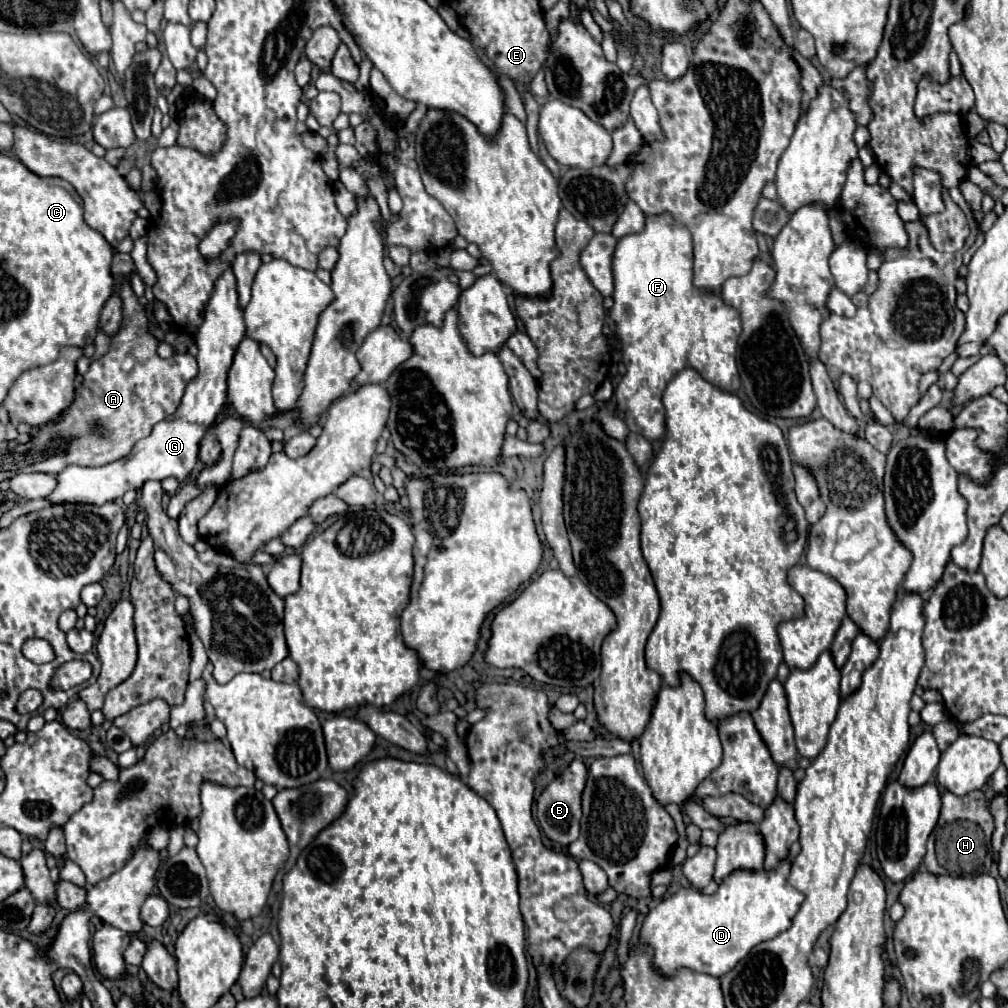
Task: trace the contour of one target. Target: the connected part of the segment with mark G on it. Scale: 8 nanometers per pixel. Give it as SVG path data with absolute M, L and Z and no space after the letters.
M224 271L214 285L214 293L206 305L204 323L196 333L198 345L198 375L186 385L184 397L178 409L154 425L152 433L140 439L132 453L124 459L100 465L100 467L80 467L72 465L60 473L58 487L46 497L50 505L60 503L88 503L88 505L104 505L106 501L120 499L130 489L140 489L146 481L162 481L166 477L176 477L178 481L186 481L190 471L198 461L198 443L204 437L206 429L214 423L216 415L226 403L226 377L234 359L234 351L244 339L244 319L238 307L236 295L236 277L232 271Z

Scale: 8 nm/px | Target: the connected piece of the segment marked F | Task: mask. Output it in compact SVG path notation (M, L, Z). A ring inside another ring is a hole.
M660 215L660 217L646 217L646 229L642 233L636 233L636 235L628 235L628 237L622 237L616 245L616 253L614 253L614 307L610 309L610 317L616 321L618 329L616 329L616 335L620 339L620 345L622 345L622 361L626 365L626 375L622 377L622 381L618 383L614 395L616 395L616 403L618 403L618 409L624 413L624 421L628 425L628 429L632 433L640 433L644 435L648 441L658 441L664 437L666 433L666 411L664 411L664 405L662 405L662 393L666 389L666 385L676 377L678 371L686 369L686 367L692 367L694 371L698 371L710 385L722 389L722 391L728 391L728 393L736 393L740 389L740 377L738 377L738 368L736 363L736 341L742 333L742 325L740 325L740 317L738 317L738 311L728 307L718 295L714 293L702 293L700 289L696 289L692 285L692 237L688 233L686 227L674 223L674 219L670 215Z

